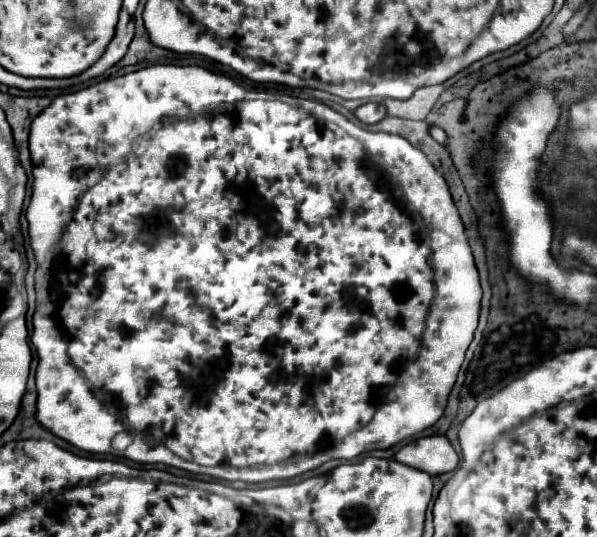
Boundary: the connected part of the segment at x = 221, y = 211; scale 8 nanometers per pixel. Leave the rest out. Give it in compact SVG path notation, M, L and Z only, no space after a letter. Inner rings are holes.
M154 64L151 67L145 67L145 69L139 69L139 71L131 71L127 75L121 75L121 77L115 77L115 79L105 79L101 83L95 83L91 87L85 87L77 93L69 93L69 95L59 95L41 115L37 115L37 119L33 121L33 127L31 127L31 133L29 133L29 153L33 155L33 159L39 159L33 163L33 193L31 193L31 203L25 211L25 217L29 221L29 237L31 237L31 247L35 251L35 259L37 263L43 263L45 255L49 253L49 249L57 243L57 253L59 257L63 257L63 261L67 261L69 265L69 271L67 271L67 281L65 281L65 287L61 287L61 303L57 307L57 311L53 313L53 321L65 331L67 335L67 343L69 343L69 355L67 355L67 345L65 345L65 335L61 335L61 329L47 317L47 315L41 315L39 309L33 316L33 325L35 325L35 331L31 335L31 341L33 345L37 347L37 355L39 355L39 365L37 365L37 373L35 373L35 379L37 379L37 421L49 429L53 435L65 439L67 443L87 451L87 453L111 453L111 455L117 455L117 457L127 457L135 463L161 463L161 465L169 465L169 467L177 467L177 469L183 469L193 474L205 474L213 475L215 479L225 479L225 481L245 481L245 483L263 483L263 481L273 481L273 479L291 479L320 466L320 453L319 449L323 447L331 447L331 445L339 445L337 451L335 451L335 459L355 459L357 455L361 453L369 453L369 451L375 451L375 449L389 449L393 445L397 445L399 441L411 437L411 435L417 435L421 431L425 431L427 427L431 427L445 411L445 405L447 405L447 397L455 385L455 379L457 379L457 373L461 369L461 363L465 359L465 351L473 339L473 331L477 329L477 319L479 319L479 303L481 303L481 287L479 287L479 275L477 275L477 267L475 267L475 261L473 261L473 253L471 253L471 247L467 243L467 237L465 237L465 231L463 231L463 223L459 219L459 213L457 213L457 207L453 205L453 199L451 199L451 193L449 193L449 187L445 183L445 179L441 177L441 173L429 163L429 159L417 151L417 147L409 145L407 139L401 139L397 135L389 135L389 133L373 133L359 123L347 121L341 113L336 112L331 107L324 103L319 102L318 114L311 115L309 111L301 109L301 107L289 107L285 105L286 101L283 95L273 94L269 92L256 92L249 93L245 91L243 87L239 87L237 83L233 83L231 79L227 77L221 77L221 75L215 75L211 71L199 65L173 65L173 64ZM381 176L387 176L391 181L401 185L403 189L403 195L405 195L405 201L407 204L399 205L391 195L385 195L381 189L379 189L379 180ZM409 205L413 209L405 211L405 206ZM405 355L405 364L402 371L397 373L397 365L399 365L399 359ZM81 369L83 375L91 381L91 385L101 391L109 403L113 403L121 417L125 419L127 427L137 431L137 433L147 433L153 441L157 443L149 443L145 439L139 439L135 437L135 441L123 449L123 451L115 451L111 447L111 439L115 433L119 431L125 431L123 423L113 417L113 415L107 411L107 407L93 395L89 383L83 379L83 375L77 371ZM218 465L231 465L231 467L245 467L245 469L237 469L237 471L227 471L227 469L221 469L216 467Z

